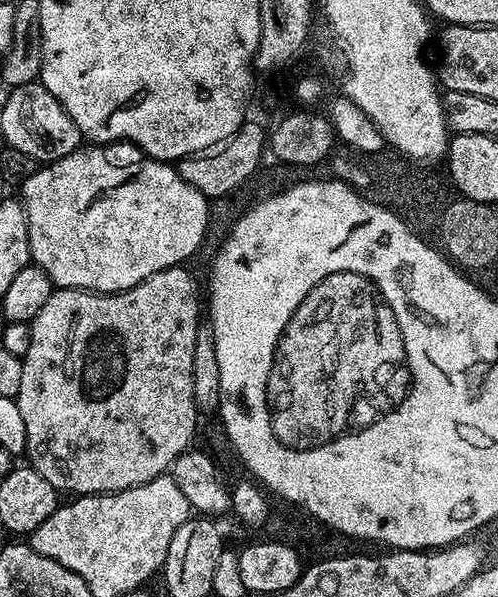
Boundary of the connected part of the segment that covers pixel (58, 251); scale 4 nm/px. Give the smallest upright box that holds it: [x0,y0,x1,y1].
[21,142,209,294]

